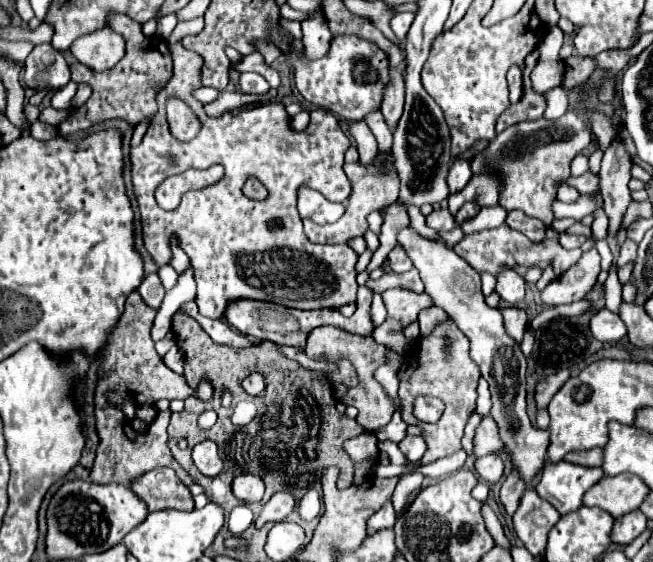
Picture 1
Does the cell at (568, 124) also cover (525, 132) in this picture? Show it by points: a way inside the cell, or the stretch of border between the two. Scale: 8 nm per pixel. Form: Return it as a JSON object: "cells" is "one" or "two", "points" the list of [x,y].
{"cells":"one","points":[[546,135]]}

